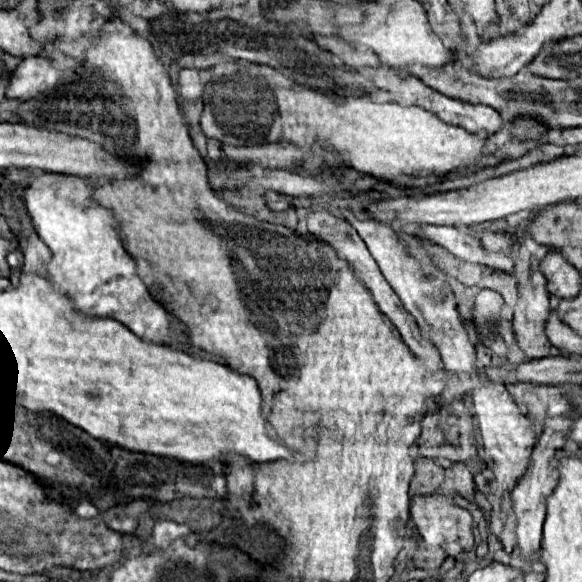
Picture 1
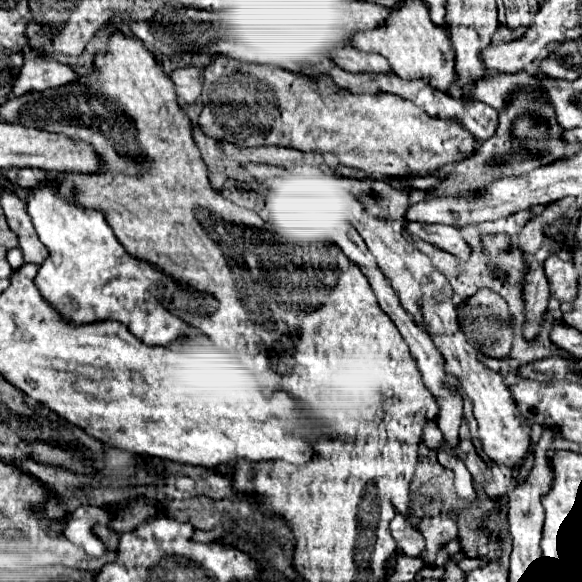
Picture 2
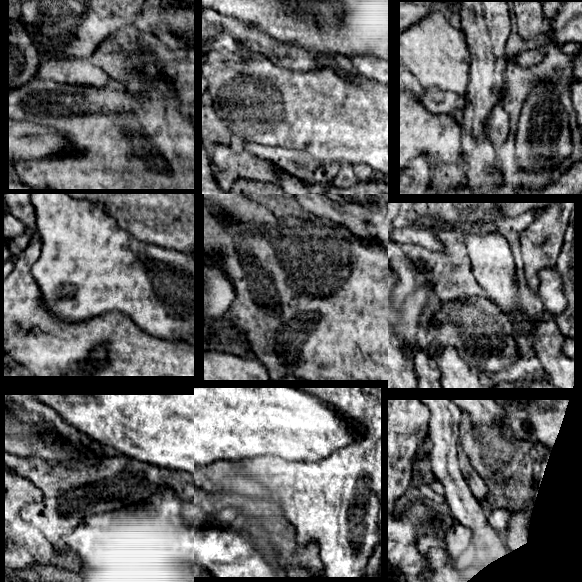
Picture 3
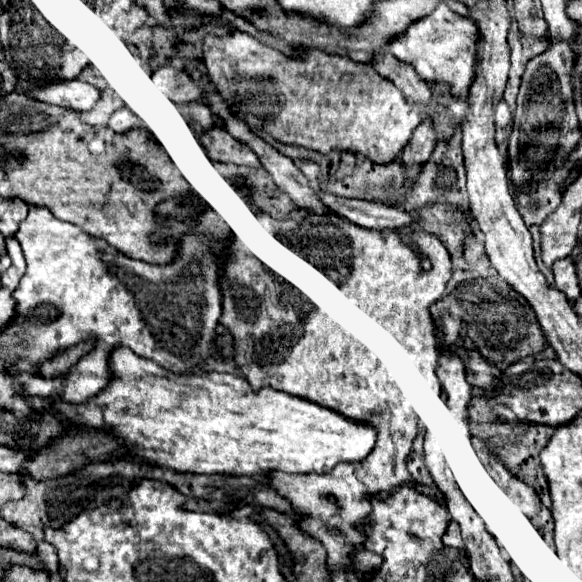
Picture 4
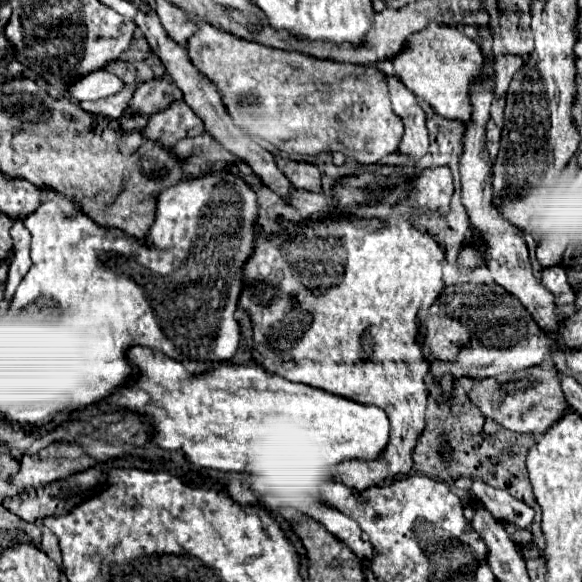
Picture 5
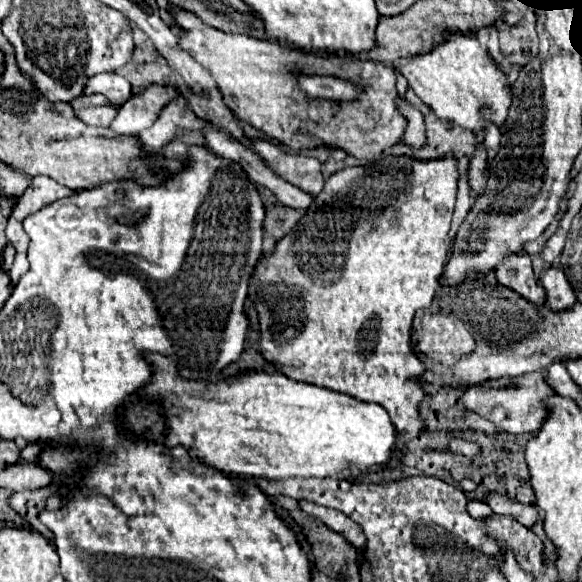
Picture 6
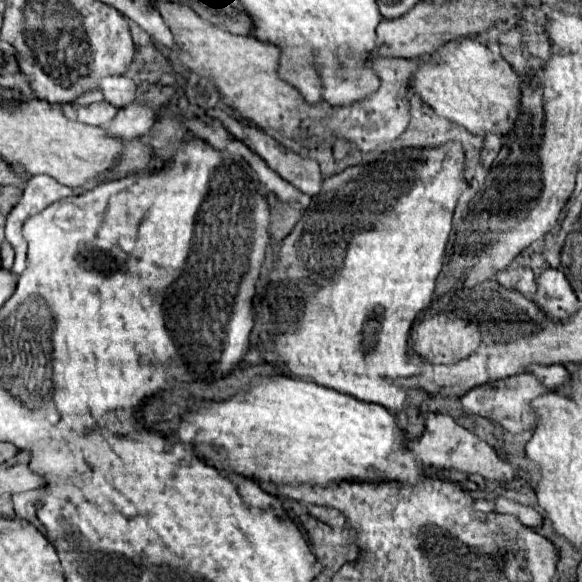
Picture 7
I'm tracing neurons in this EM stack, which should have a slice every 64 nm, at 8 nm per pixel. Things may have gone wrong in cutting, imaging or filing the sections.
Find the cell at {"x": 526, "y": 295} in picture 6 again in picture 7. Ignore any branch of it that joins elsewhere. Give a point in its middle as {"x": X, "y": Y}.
{"x": 527, "y": 285}

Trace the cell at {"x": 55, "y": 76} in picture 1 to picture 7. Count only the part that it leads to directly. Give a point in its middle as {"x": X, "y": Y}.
{"x": 121, "y": 92}

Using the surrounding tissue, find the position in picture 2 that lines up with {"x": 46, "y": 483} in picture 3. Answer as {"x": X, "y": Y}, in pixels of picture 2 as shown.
{"x": 42, "y": 477}

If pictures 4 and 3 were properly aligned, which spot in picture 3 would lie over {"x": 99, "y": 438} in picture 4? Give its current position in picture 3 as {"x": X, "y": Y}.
{"x": 109, "y": 439}

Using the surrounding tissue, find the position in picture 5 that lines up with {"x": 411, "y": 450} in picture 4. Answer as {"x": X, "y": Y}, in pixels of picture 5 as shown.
{"x": 421, "y": 442}

